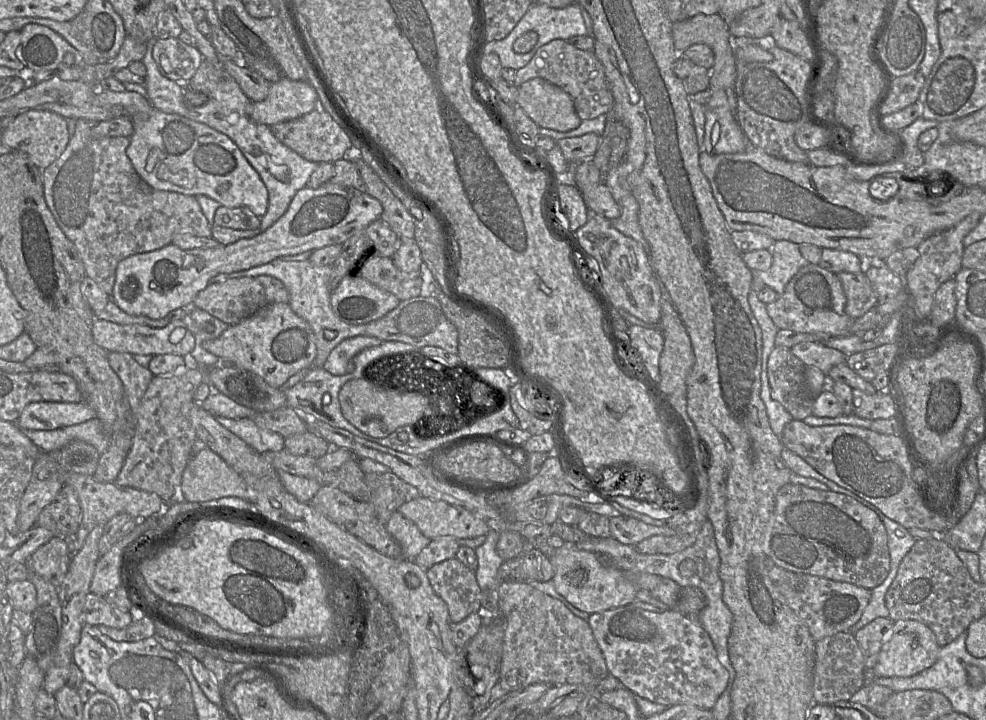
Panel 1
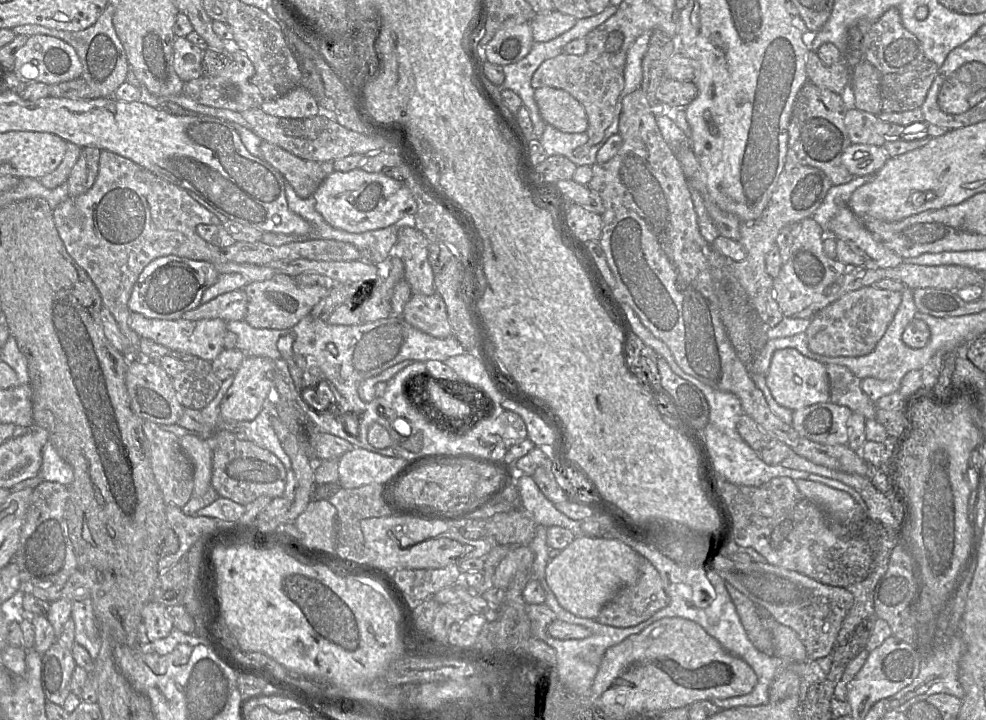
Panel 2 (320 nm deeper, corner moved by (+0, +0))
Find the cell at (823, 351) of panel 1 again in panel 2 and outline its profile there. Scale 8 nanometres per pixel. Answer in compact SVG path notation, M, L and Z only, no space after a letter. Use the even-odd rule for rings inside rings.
M825 366L829 379L830 401L848 407L852 412L863 415L865 419L875 419L877 407L862 391L861 380L845 366Z

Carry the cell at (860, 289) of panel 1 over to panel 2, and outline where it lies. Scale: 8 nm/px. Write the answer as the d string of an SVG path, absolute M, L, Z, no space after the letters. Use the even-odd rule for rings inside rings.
M865 286L850 291L818 311L805 333L809 349L827 357L858 357L871 353L885 334L902 301L902 292Z

